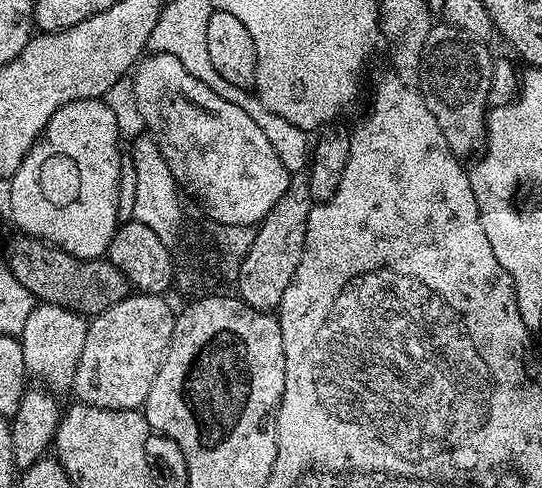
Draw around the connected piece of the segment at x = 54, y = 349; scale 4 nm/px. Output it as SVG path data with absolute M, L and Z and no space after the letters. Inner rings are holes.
M38 303L29 312L27 323L20 334L23 346L23 362L26 373L33 376L54 394L72 389L75 374L79 370L79 358L83 358L83 342L87 342L89 320L80 312L64 308L58 304Z

